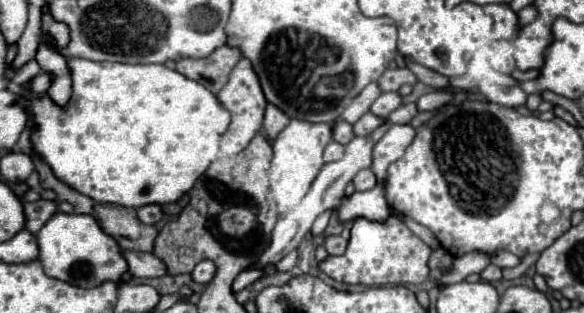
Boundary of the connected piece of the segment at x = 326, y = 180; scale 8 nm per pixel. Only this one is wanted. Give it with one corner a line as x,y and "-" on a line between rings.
387,122
387,126
381,126
379,130
371,132
369,136
363,136
363,138
353,138
347,146
345,146
345,156
337,162
329,162
323,166
323,170
319,172
319,176
315,178
315,182
311,184
311,190
305,194
305,198
299,202
299,206
295,206
287,216
283,216
277,224
275,224
275,230
273,230
273,236
271,236
271,246
263,252
263,258
259,258
257,266
267,266
267,264
275,264
279,262
285,254
289,254
291,250
295,250
301,240
305,238
305,234
311,230
311,224
315,222
315,218
319,214
323,214
325,210
333,210
339,206
339,198
343,196
345,192
345,186
351,182
351,178
363,170
363,168
371,168
373,164
373,148
375,144
379,142
379,138
387,132
391,124

